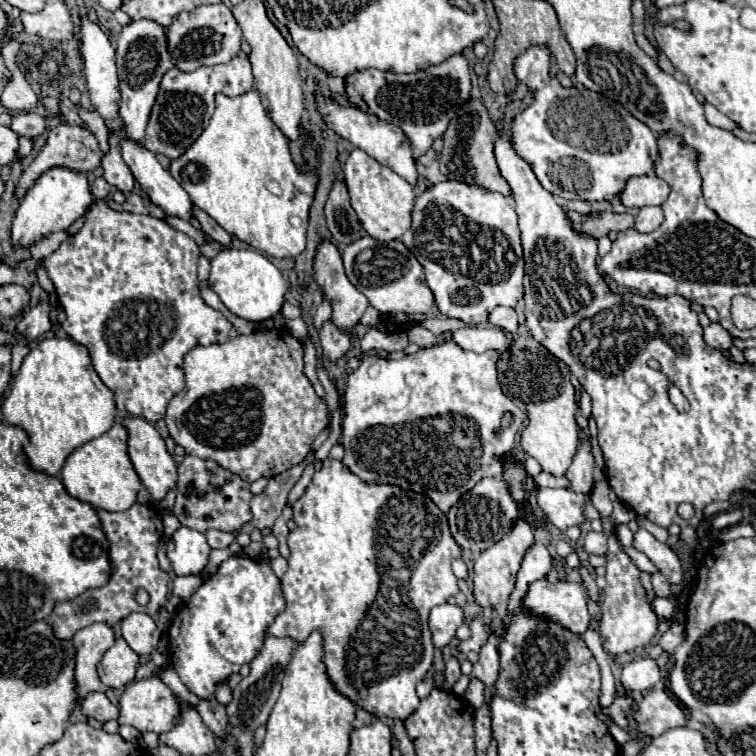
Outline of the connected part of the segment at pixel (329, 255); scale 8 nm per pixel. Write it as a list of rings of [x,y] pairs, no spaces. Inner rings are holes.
[[[322,242],[318,254],[314,258],[314,276],[324,296],[332,300],[332,322],[348,330],[356,326],[368,308],[368,298],[352,286],[352,282],[344,274],[344,266],[340,260],[340,252],[334,244]]]

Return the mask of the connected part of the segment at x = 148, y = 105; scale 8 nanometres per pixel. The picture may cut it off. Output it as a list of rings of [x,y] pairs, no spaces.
[[[148,18],[132,20],[130,24],[122,26],[122,32],[120,32],[118,44],[116,44],[116,64],[118,64],[120,94],[122,94],[120,116],[124,120],[124,128],[126,128],[128,136],[136,142],[142,142],[145,138],[146,120],[154,106],[160,80],[170,68],[174,68],[174,64],[168,56],[166,30]]]

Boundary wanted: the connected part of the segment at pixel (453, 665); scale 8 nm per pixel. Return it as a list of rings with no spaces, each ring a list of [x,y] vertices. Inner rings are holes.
[[[452,656],[448,662],[446,662],[446,682],[444,682],[444,690],[452,690],[452,684],[460,678],[460,660],[456,656]]]

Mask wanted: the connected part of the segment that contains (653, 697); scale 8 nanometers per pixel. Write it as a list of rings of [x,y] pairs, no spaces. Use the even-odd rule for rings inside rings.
[[[666,688],[652,690],[648,696],[644,696],[644,700],[638,704],[634,720],[638,730],[650,738],[664,734],[670,728],[686,726],[688,722],[684,708]]]

